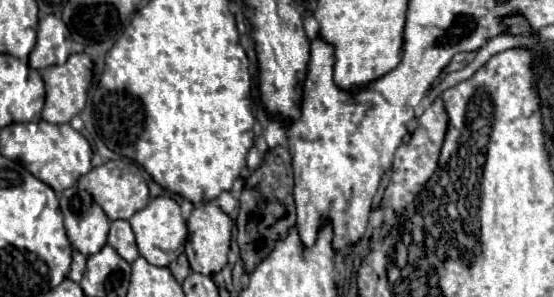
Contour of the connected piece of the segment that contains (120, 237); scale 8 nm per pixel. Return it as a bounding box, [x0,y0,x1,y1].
[107,220,139,262]

